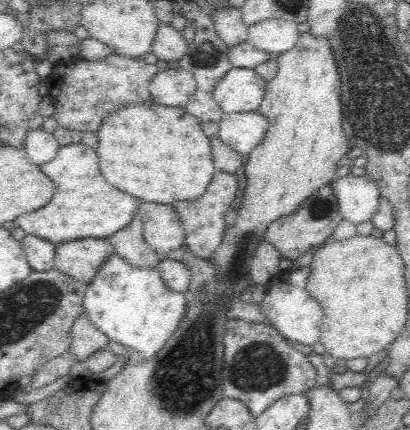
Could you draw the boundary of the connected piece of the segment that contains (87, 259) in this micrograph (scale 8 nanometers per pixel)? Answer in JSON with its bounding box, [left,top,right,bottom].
[54,238,113,285]

